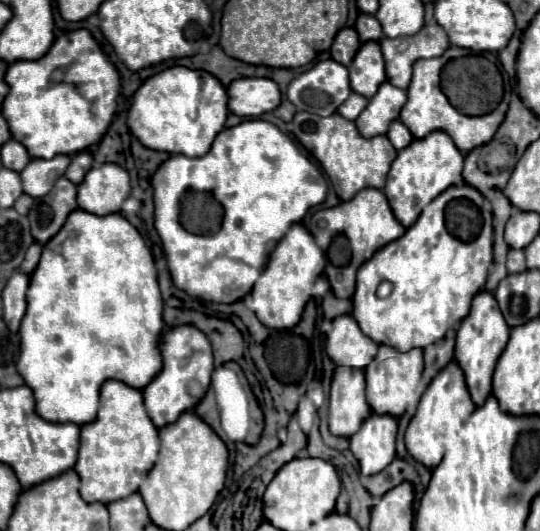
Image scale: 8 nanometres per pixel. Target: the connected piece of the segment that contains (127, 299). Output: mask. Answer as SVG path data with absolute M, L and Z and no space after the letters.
M81 209L73 211L61 231L43 247L37 275L35 271L31 275L27 311L19 329L21 355L17 371L35 393L37 415L53 423L85 425L85 421L97 417L97 393L107 379L143 389L161 371L159 339L163 329L157 269L139 231L121 213L97 217Z

